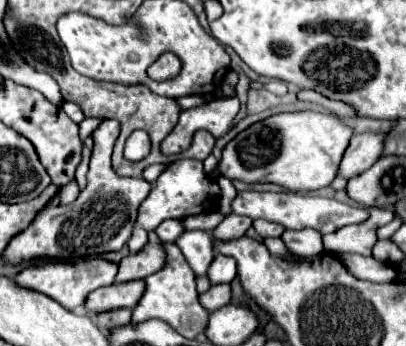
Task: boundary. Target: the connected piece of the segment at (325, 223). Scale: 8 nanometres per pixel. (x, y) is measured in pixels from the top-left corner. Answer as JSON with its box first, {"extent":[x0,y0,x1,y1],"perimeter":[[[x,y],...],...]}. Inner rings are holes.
{"extent":[232,193,368,235],"perimeter":[[[238,193],[232,201],[232,213],[236,215],[248,215],[250,219],[268,219],[274,223],[280,223],[286,229],[314,229],[322,235],[332,233],[344,225],[360,225],[368,219],[368,209],[352,207],[346,203],[340,203],[336,199],[328,197],[314,197],[314,195],[302,195],[302,193]]]}

